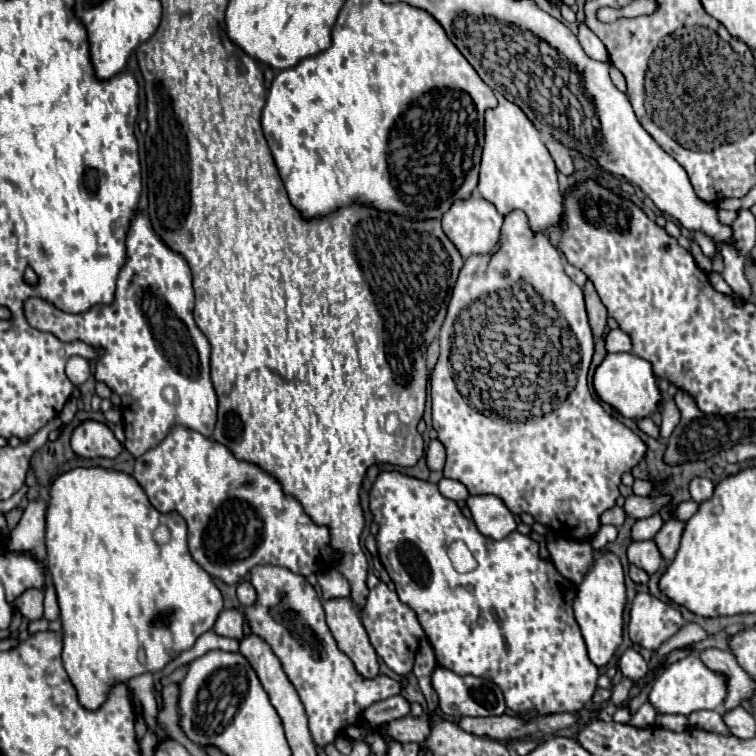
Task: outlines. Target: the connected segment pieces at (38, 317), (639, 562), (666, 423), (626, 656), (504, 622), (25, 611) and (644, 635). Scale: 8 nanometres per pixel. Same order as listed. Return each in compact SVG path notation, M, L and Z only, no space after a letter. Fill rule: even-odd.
M137 210L127 232L127 260L117 276L115 298L111 304L91 306L87 312L69 314L53 306L43 298L25 300L27 322L43 332L55 334L59 340L83 340L95 350L103 350L103 356L95 362L95 378L105 382L115 394L121 396L123 424L125 424L125 448L135 456L155 448L171 424L187 424L203 436L211 436L217 420L217 396L209 378L209 342L193 320L193 284L189 264L181 254L171 250L153 230L145 212ZM167 388L173 388L173 396L167 398Z
M653 540L633 542L629 546L629 550L627 550L627 558L629 558L631 564L635 564L641 570L645 570L649 576L655 574L661 568L661 562L663 562Z
M668 397L665 400L661 410L661 416L660 436L663 439L667 439L680 421L680 412L672 397Z
M633 648L625 650L623 656L619 658L619 670L621 670L623 676L627 676L631 680L641 680L649 672L647 662L643 660L643 656L639 652L635 652Z
M397 470L381 472L377 476L377 480L373 482L373 486L369 490L369 510L373 514L373 520L379 526L379 532L375 536L377 550L379 550L379 560L385 566L389 578L393 580L395 592L399 596L399 600L405 602L409 608L413 608L417 612L417 618L419 618L419 622L421 622L421 626L423 626L423 630L425 630L425 634L427 634L433 650L435 650L435 658L437 658L437 664L439 666L443 666L447 670L453 670L459 676L473 674L473 676L481 676L481 678L495 680L495 684L499 684L499 688L505 694L507 708L513 710L515 714L523 714L523 712L529 712L529 710L535 710L535 712L579 712L579 710L585 708L587 702L591 702L591 696L593 696L593 692L597 688L599 668L589 660L587 648L585 648L585 640L583 640L581 630L579 630L579 626L577 626L577 622L573 618L575 586L569 580L563 580L563 576L559 576L559 572L555 572L555 566L553 566L551 560L545 560L545 558L539 556L539 544L531 536L523 536L523 534L519 534L515 530L509 536L505 536L503 540L487 538L487 536L483 536L477 530L477 526L475 526L473 520L469 520L469 518L463 516L463 512L461 512L461 508L457 506L455 500L449 500L449 498L441 496L437 484L427 482L427 480L417 480L417 478L407 476L403 472L397 472ZM453 540L463 540L467 544L467 548L471 550L471 554L475 556L475 560L479 562L479 566L473 572L459 574L453 568L453 562L447 556L447 546Z
M29 588L25 590L17 600L15 600L17 608L21 610L21 614L27 620L39 620L43 618L43 592L37 588Z
M637 592L631 604L629 638L633 644L657 650L683 626L683 622L685 620L677 608L647 592Z

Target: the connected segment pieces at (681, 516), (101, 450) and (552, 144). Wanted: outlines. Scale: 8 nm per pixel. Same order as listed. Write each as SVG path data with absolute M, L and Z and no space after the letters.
M687 500L687 502L677 504L675 510L673 510L673 518L679 520L679 522L687 522L687 520L697 512L697 506L699 506L699 504L693 502L693 500Z
M85 420L73 430L71 448L83 458L115 458L121 452L121 444L111 428L97 420Z
M553 136L547 138L547 150L551 152L555 164L557 164L557 170L571 176L573 174L573 162L571 162L571 154L569 154L569 148L563 146L561 142L557 142Z

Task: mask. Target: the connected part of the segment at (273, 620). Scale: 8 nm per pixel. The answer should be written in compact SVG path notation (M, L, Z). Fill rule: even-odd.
M259 564L251 568L251 584L257 590L257 600L251 606L243 606L245 620L257 636L267 640L275 656L281 660L285 674L289 676L291 684L297 688L301 702L305 706L305 712L309 716L309 730L313 734L313 740L319 748L325 748L327 744L335 742L337 736L345 736L345 728L349 724L357 726L361 724L361 714L379 700L385 700L389 696L395 696L401 692L401 684L385 674L377 674L375 680L363 678L357 670L355 664L349 660L345 652L339 650L327 622L325 622L325 612L323 612L323 602L317 596L315 588L307 582L305 576L293 574L287 568L271 566L271 564Z

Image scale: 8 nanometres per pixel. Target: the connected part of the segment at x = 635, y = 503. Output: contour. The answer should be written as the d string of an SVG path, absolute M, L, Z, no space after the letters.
M627 496L623 510L629 518L647 518L661 510L661 506L669 504L669 496L657 496L657 498L641 498L641 496Z

